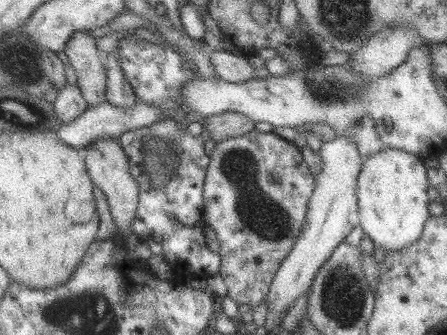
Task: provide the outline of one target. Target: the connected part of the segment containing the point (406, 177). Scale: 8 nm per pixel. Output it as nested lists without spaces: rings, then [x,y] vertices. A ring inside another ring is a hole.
[[[391,148],[381,149],[363,161],[357,178],[358,225],[370,238],[372,244],[380,246],[384,252],[397,251],[421,237],[423,225],[430,216],[427,206],[431,202],[427,198],[428,181],[425,170],[424,161],[417,155]]]

